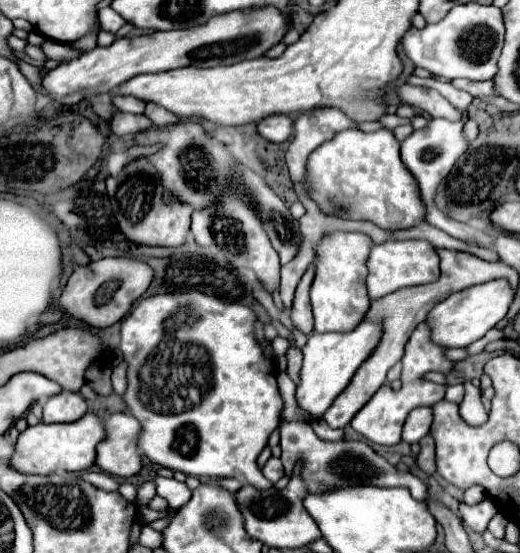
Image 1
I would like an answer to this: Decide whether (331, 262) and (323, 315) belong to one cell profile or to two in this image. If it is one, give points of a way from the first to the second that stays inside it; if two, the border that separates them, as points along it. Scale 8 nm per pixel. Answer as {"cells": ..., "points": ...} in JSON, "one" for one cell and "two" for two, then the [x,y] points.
{"cells":"one","points":[[332,288]]}

